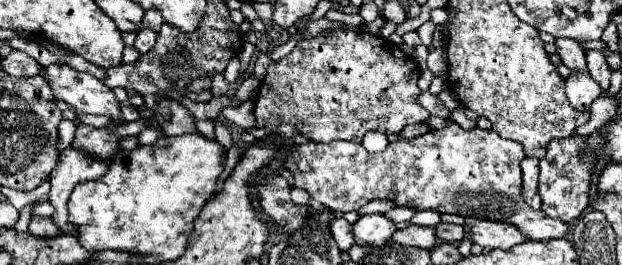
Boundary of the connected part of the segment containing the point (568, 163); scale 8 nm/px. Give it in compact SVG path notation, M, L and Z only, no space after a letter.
M571 136L553 140L547 146L547 154L541 158L541 174L539 174L539 194L543 200L543 212L551 218L559 218L563 222L575 222L590 205L589 188L593 182L593 170L587 162L579 160L579 154L585 150L583 136Z

